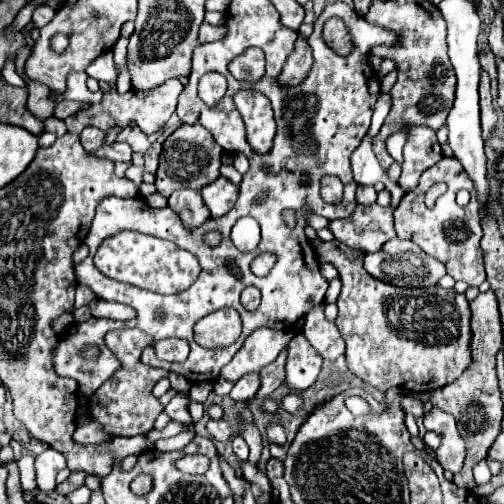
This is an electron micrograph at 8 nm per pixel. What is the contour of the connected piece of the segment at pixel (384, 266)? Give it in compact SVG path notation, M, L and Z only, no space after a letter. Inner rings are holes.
M388 240L384 244L384 248L380 248L374 254L366 254L364 258L364 268L378 280L388 282L388 284L396 284L400 288L426 288L426 286L436 286L438 280L446 274L444 264L440 264L436 258L428 256L422 248L418 248L414 242L410 240Z

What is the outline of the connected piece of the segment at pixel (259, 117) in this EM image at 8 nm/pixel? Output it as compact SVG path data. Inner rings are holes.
M256 90L238 92L238 112L246 124L246 136L256 152L268 152L272 148L276 124L270 100Z

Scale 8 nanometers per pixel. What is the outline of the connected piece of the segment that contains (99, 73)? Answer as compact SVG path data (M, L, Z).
M104 52L102 56L98 56L86 70L88 76L96 78L102 82L116 82L118 78L118 72L116 72L116 66L114 66L114 58L112 58L112 52Z

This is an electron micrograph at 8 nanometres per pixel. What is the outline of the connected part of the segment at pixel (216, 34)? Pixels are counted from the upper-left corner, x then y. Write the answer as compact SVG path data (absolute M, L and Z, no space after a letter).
M202 24L202 26L200 26L200 42L202 42L202 44L222 40L224 36L226 36L224 24L222 24L222 26L208 26L208 24Z

